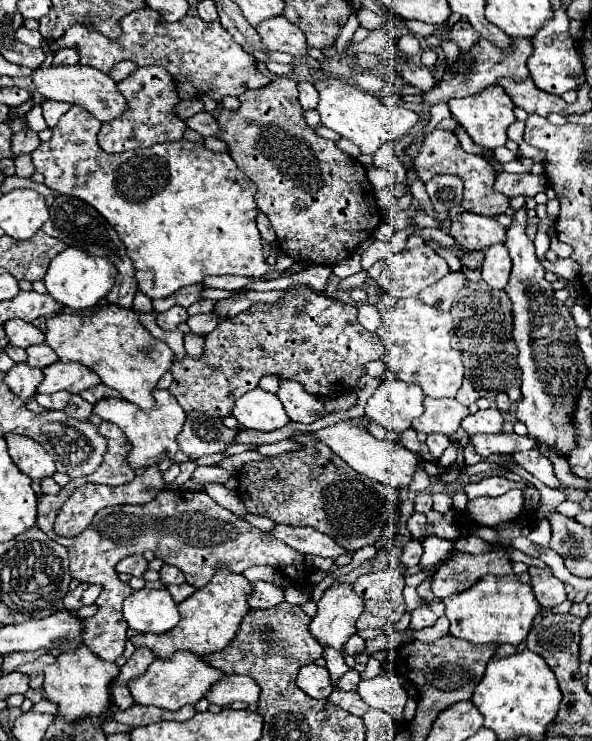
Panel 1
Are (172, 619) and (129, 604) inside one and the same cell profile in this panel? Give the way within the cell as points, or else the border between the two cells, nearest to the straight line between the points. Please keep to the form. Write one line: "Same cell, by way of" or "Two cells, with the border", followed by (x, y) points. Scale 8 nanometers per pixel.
Same cell, by way of (148, 616)

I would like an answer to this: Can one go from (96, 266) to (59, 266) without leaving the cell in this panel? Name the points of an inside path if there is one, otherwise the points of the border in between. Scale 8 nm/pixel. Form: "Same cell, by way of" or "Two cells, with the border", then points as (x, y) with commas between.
Same cell, by way of (77, 262)

